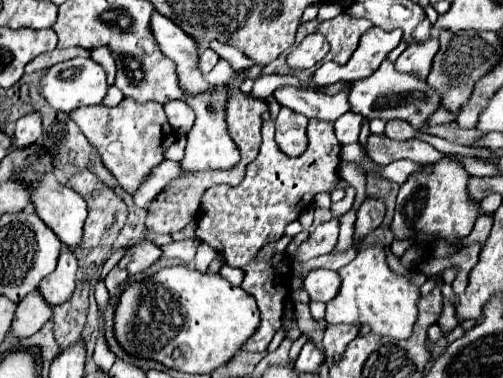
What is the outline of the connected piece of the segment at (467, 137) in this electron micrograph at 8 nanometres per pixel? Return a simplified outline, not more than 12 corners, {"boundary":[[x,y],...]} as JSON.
{"boundary":[[385,59],[355,81],[351,109],[367,119],[403,119],[457,145],[481,135],[427,125],[439,93]]}

